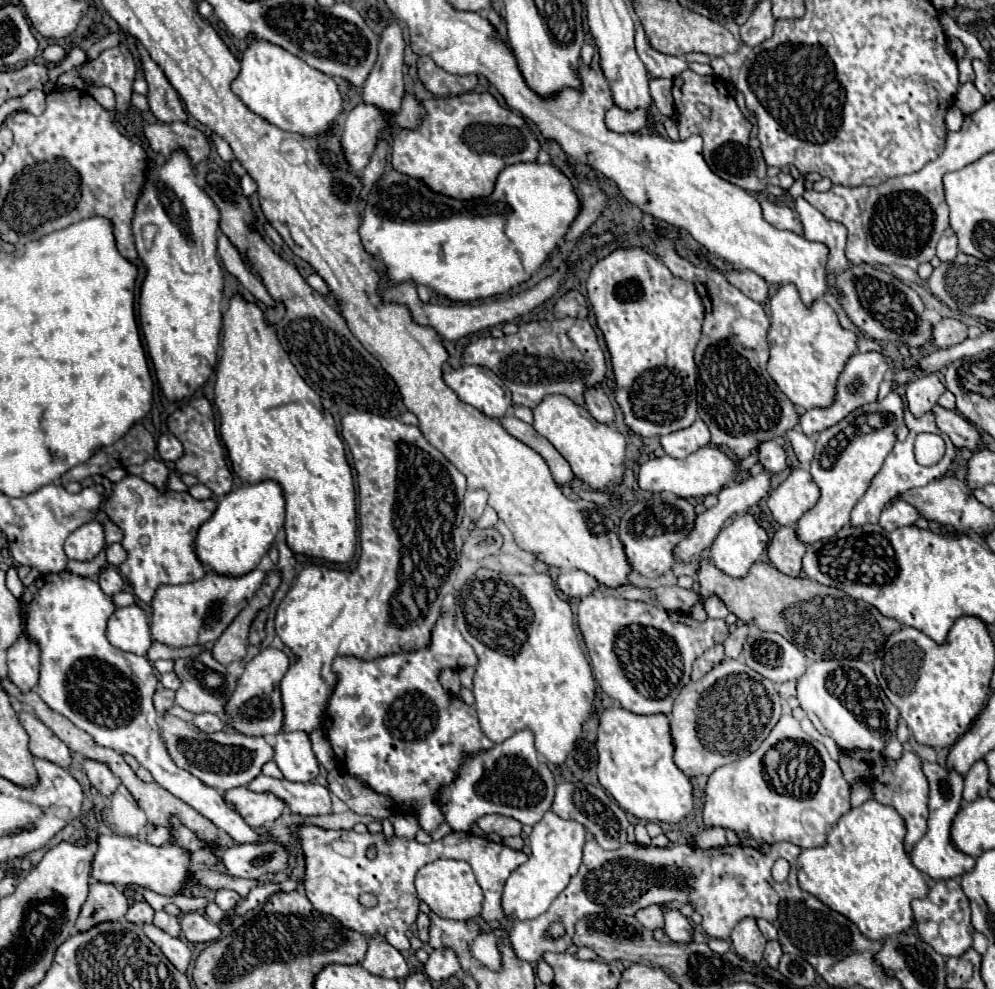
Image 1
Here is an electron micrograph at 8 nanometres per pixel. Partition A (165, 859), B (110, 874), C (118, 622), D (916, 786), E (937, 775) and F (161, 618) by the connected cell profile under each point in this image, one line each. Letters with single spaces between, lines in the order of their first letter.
A B
C
D
E
F

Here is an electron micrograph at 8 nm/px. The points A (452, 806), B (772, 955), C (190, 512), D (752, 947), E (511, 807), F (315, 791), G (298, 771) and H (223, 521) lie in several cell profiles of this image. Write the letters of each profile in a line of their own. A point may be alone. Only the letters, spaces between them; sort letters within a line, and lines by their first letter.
A E
B
C
D
F
G
H

